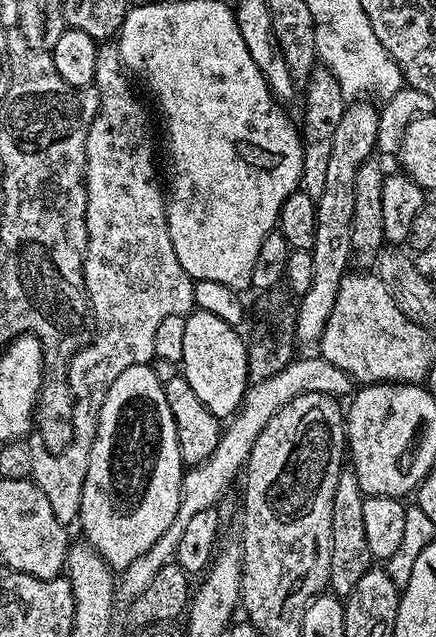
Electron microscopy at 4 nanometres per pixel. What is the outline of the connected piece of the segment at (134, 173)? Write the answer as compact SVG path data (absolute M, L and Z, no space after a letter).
M104 42L97 47L98 62L94 62L94 87L100 105L98 114L86 134L86 166L84 167L84 185L86 186L86 234L88 235L88 245L86 246L86 258L84 259L84 281L88 291L88 301L92 307L92 318L94 321L94 332L90 343L86 347L75 352L72 361L68 367L68 385L72 391L72 405L74 406L74 434L70 446L62 454L50 454L42 446L42 438L36 434L31 437L30 455L33 458L33 470L30 479L40 487L42 494L46 494L47 500L50 501L50 507L54 510L54 518L65 526L72 526L77 523L80 515L80 503L82 502L82 482L86 482L86 462L90 462L90 446L94 446L94 434L98 430L98 414L102 414L102 402L106 402L106 390L110 390L110 385L114 383L114 378L122 374L122 370L130 370L130 366L135 364L147 364L155 357L154 334L158 331L158 325L170 314L184 316L193 311L194 305L194 283L191 276L182 270L178 262L178 254L174 254L174 242L170 242L170 230L168 229L168 205L166 203L166 192L162 187L162 176L156 173L156 148L152 145L152 124L148 121L148 112L144 109L144 104L138 97L132 93L132 84L129 73L125 72L124 64L120 60L120 52L116 49L115 43Z

